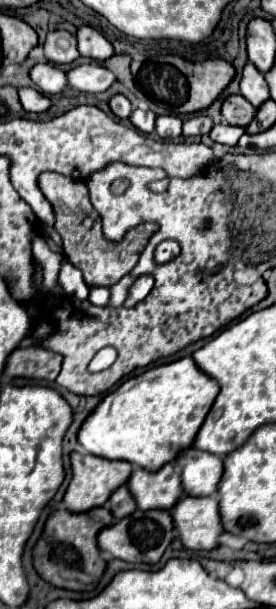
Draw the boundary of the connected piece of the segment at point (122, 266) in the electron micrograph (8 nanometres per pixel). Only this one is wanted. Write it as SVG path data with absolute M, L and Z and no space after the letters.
M43 173L39 177L39 187L43 195L53 203L55 209L55 231L63 239L63 251L71 265L83 271L87 285L113 285L123 275L127 275L139 261L141 251L151 239L151 223L137 225L125 233L121 241L107 241L103 237L103 225L101 217L95 211L95 207L89 201L89 191L83 181L75 181L71 177L59 175L59 173Z

